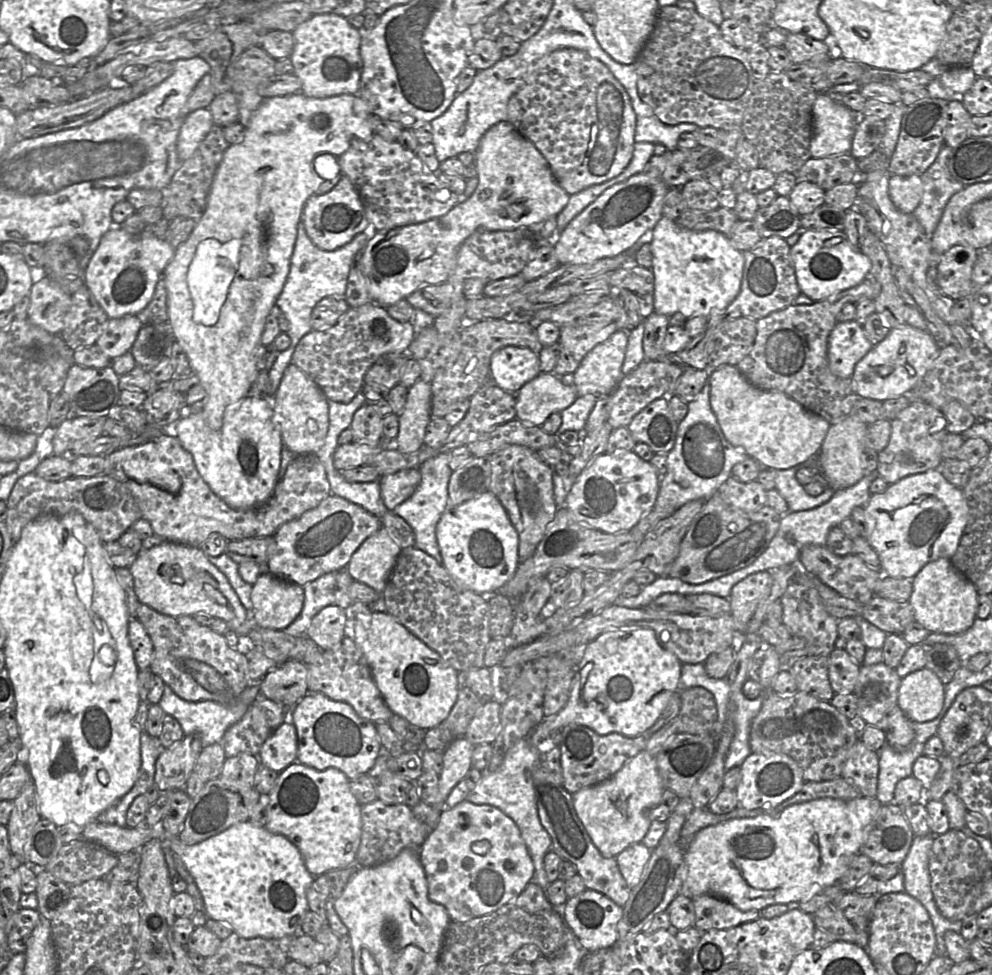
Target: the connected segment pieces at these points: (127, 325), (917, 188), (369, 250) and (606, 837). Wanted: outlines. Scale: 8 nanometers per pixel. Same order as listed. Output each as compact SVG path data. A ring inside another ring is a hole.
M137 315L109 318L96 345L110 360L113 360L132 349L142 327Z
M891 175L889 178L889 196L895 207L906 214L911 214L920 204L923 195L921 176Z
M509 121L498 122L485 132L474 152L474 162L478 177L475 191L467 199L461 198L446 214L425 222L371 232L362 253L361 271L373 302L388 307L420 287L446 282L455 269L461 244L477 229L511 231L521 227L535 228L542 221L556 216L569 201L570 195L560 186L546 159Z
M646 750L627 761L613 776L572 795L574 809L592 842L604 857L616 857L627 847L642 843L652 819L650 812L661 804L665 787L656 757Z

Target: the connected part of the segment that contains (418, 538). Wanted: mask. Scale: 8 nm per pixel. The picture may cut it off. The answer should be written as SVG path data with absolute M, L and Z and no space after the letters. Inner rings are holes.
M444 452L421 463L418 466L421 481L415 492L393 510L412 527L415 546L432 556L441 566L443 566L443 560L436 538L436 526L447 506L448 483L452 472L449 460L450 453Z

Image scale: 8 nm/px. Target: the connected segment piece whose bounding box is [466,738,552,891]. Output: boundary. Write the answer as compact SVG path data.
M528 738L517 741L506 753L502 764L494 772L482 770L482 777L475 788L470 791L467 800L476 805L488 804L500 809L517 825L525 841L529 855L534 864L532 882L544 891L550 884L544 868L544 858L552 847L552 840L539 819L533 776L542 755L538 748L532 746Z

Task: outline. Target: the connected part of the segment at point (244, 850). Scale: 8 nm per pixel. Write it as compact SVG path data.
M246 820L238 822L202 842L188 845L182 842L179 837L173 837L166 833L161 823L159 826L143 824L130 828L93 821L83 828L82 837L102 845L116 855L140 850L152 839L159 839L162 848L169 846L185 863L201 892L208 918L228 925L243 938L275 939L291 934L295 934L297 937L304 934L302 921L305 913L309 910L307 890L313 883L315 876L307 870L299 849L287 837L274 834L266 827L257 826Z

